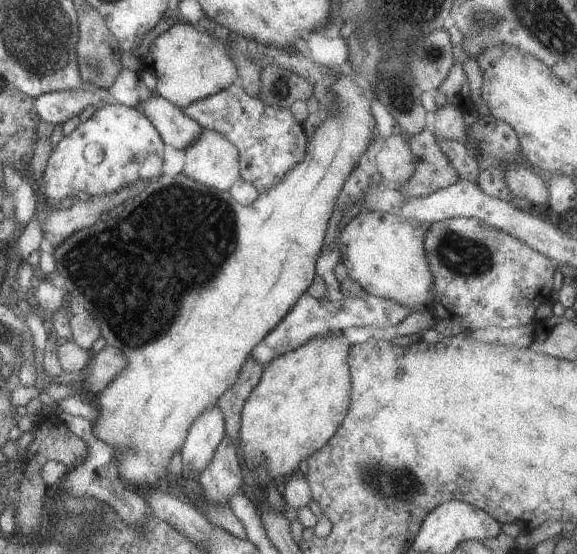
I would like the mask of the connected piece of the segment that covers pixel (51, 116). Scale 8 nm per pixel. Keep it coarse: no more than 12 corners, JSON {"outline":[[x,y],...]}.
{"outline":[[106,88],[60,90],[34,98],[40,121],[58,125],[111,99]]}

